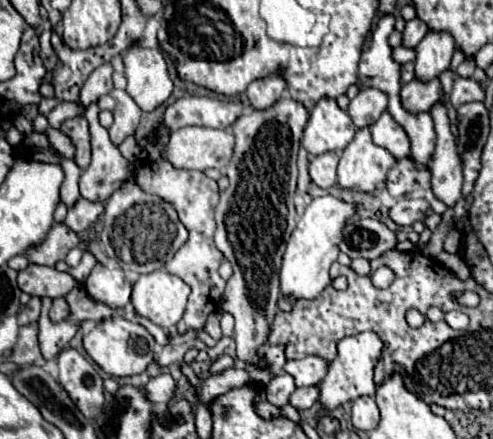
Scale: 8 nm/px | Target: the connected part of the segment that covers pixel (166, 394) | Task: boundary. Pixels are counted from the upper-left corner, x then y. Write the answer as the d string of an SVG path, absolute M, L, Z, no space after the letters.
M169 373L153 377L145 385L145 393L153 403L169 403L175 397L175 391L177 391L177 383Z

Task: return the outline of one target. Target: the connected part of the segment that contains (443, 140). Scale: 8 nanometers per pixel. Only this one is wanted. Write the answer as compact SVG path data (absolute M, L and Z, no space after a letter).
M437 101L435 107L431 107L431 115L437 131L437 147L431 159L433 193L447 207L453 207L461 199L463 167L455 151L455 137L451 133L451 121L449 121L445 103Z

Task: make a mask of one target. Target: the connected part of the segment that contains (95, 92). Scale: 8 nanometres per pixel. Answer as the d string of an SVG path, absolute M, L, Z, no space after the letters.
M103 63L99 65L91 75L89 79L85 81L83 89L81 89L81 97L79 97L79 103L83 107L87 107L89 103L97 101L103 93L109 93L113 89L113 65L111 63Z

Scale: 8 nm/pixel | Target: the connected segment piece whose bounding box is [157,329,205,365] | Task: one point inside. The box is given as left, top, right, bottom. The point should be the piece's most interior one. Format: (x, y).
(173, 353)

